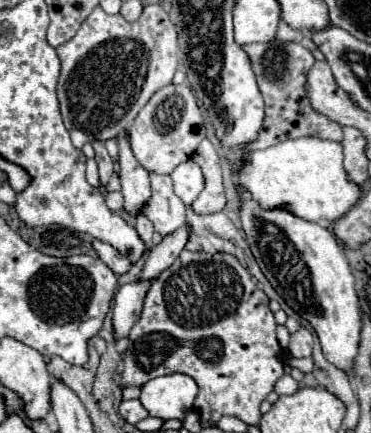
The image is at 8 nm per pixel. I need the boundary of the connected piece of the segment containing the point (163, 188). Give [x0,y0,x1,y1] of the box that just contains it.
[143,173,187,237]

